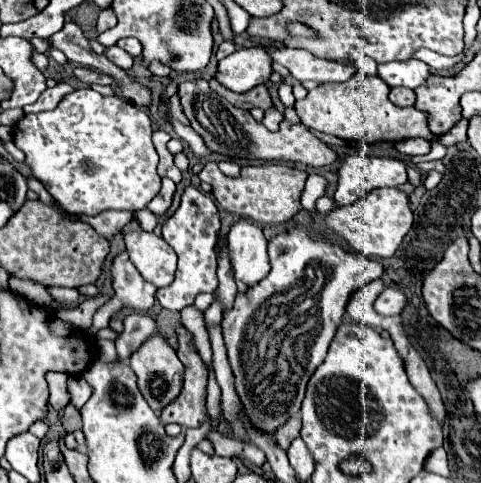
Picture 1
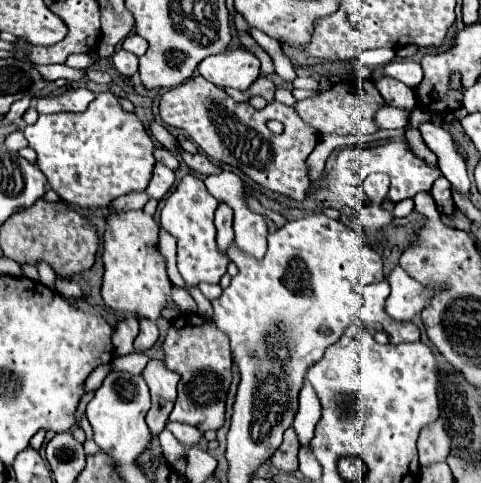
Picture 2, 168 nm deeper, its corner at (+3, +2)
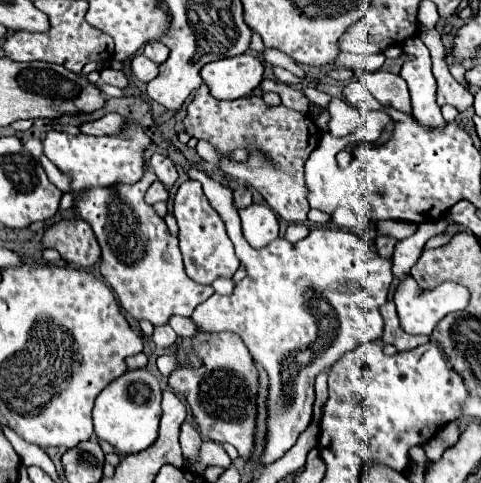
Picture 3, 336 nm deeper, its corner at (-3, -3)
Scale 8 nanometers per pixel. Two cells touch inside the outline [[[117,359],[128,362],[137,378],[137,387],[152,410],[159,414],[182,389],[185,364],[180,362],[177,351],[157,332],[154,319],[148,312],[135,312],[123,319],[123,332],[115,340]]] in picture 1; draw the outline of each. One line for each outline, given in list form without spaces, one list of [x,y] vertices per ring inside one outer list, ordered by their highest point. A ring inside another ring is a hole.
[[[135,312],[123,319],[123,332],[115,340],[117,359],[128,362],[130,355],[157,332],[154,319],[148,312]]]
[[[155,332],[150,335],[141,347],[130,355],[128,363],[136,374],[137,387],[140,393],[155,413],[162,412],[164,406],[167,406],[179,395],[185,377],[185,364],[180,362],[177,351],[170,346],[168,340],[162,337],[160,333]]]

